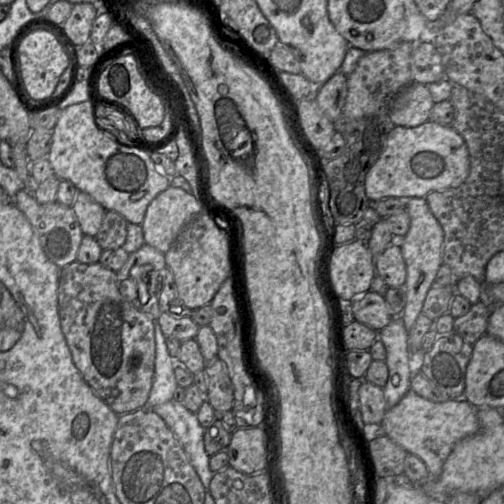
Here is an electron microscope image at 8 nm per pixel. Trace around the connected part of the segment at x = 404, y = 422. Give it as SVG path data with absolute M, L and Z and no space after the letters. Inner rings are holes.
M409 390L395 406L385 412L380 426L383 434L425 463L432 479L440 476L454 445L479 430L479 421L477 408L462 397L433 402Z

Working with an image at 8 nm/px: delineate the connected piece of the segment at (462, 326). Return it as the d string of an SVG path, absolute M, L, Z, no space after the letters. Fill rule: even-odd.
M483 302L471 305L469 311L454 319L453 332L459 334L465 342L473 345L486 333L490 307Z

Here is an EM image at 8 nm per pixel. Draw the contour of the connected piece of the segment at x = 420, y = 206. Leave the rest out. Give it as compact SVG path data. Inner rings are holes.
M425 197L406 200L406 211L410 217L410 227L407 234L399 242L401 253L406 265L406 304L400 315L404 327L409 333L412 329L425 300L432 287L436 274L442 263L442 245L444 240L443 229L431 212Z

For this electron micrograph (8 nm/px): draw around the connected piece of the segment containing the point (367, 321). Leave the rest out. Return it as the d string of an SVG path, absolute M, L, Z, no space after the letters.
M368 291L350 304L354 319L375 331L386 327L394 318L384 296Z

